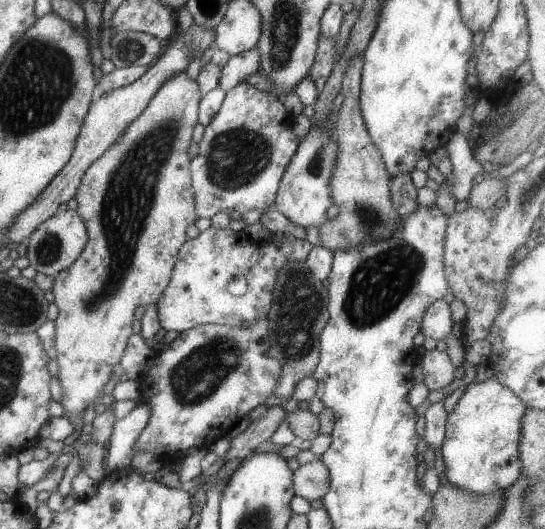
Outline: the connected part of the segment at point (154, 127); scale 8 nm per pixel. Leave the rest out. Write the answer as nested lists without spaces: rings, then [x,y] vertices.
[[[187,70],[167,78],[155,90],[143,112],[87,167],[75,190],[73,197],[77,206],[74,211],[84,222],[87,241],[77,258],[53,277],[50,290],[58,308],[54,320],[54,348],[58,384],[63,392],[60,405],[66,419],[81,417],[93,399],[102,395],[101,388],[111,372],[118,370],[132,333],[133,310],[142,303],[157,302],[169,284],[179,247],[185,242],[185,228],[197,219],[187,148],[197,124],[197,106],[201,98],[197,82],[195,78],[187,78]]]

